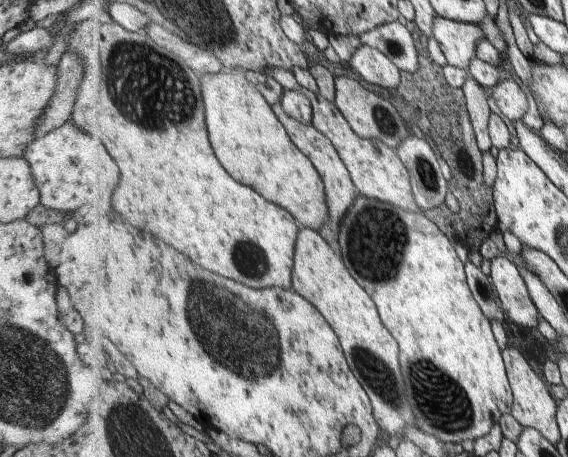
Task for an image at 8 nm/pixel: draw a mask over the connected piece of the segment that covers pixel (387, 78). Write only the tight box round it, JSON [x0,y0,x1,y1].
[349,43,401,89]

